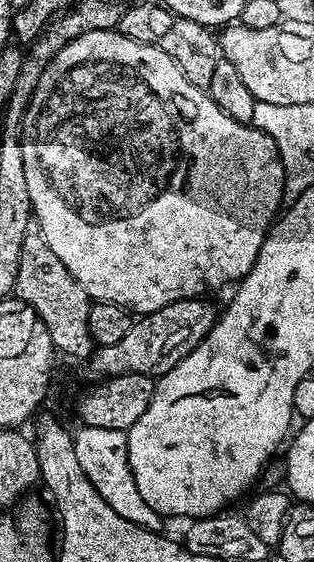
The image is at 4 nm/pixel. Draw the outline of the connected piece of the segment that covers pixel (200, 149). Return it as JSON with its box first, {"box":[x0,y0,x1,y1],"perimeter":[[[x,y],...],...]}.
{"box":[22,30,286,314],"perimeter":[[[92,30],[80,34],[80,38],[68,42],[68,46],[64,46],[64,50],[48,62],[44,74],[40,74],[36,94],[30,96],[28,110],[24,114],[22,150],[32,216],[48,246],[52,246],[52,254],[68,266],[68,274],[84,286],[91,301],[112,302],[131,314],[155,312],[177,300],[205,297],[210,294],[206,292],[222,288],[225,284],[237,285],[246,277],[248,270],[252,270],[256,254],[260,254],[260,246],[270,232],[270,225],[284,204],[286,171],[276,150],[276,142],[272,142],[272,138],[259,128],[228,118],[228,114],[212,102],[209,92],[188,82],[178,63],[168,58],[164,50],[136,42],[117,30]]]}

